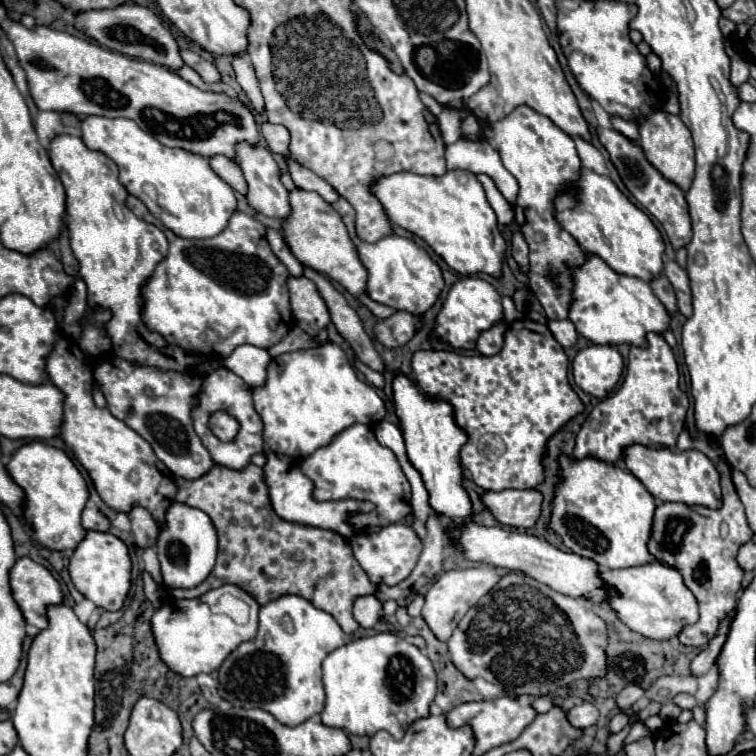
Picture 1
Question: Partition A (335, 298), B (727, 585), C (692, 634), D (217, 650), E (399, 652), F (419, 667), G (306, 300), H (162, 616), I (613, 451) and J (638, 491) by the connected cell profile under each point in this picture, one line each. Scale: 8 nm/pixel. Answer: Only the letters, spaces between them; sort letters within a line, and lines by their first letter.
A
B C
D H
E F
G
I
J

